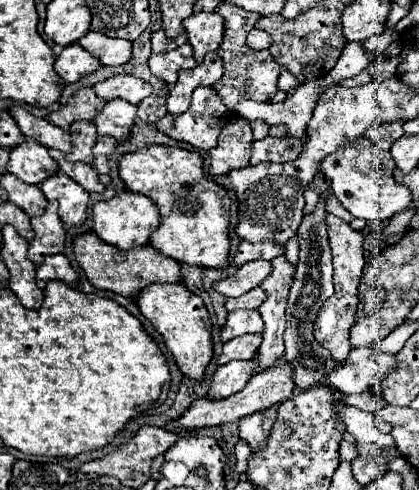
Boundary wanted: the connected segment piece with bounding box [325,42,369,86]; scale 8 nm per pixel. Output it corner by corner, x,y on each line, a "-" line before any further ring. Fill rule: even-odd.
349,42
345,46
345,50
341,52
335,68
325,76
325,86
331,84
339,84
343,78
351,78
357,76
359,72
363,72
367,68
367,56
365,50
361,46
361,42

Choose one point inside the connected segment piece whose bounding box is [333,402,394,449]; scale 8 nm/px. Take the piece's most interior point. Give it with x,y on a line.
361,425

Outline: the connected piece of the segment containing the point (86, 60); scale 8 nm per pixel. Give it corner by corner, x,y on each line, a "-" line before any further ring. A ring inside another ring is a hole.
79,44
65,46
55,58
55,72
65,82
77,82
79,78
95,72
99,66
99,60
91,56
87,50
83,50

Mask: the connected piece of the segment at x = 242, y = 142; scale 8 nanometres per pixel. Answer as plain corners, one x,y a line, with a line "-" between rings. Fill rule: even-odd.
235,118
223,126
219,134
219,144
209,152
211,156
211,166
209,174
211,176
221,176
231,170
243,168
249,164
251,156
251,128
245,118

